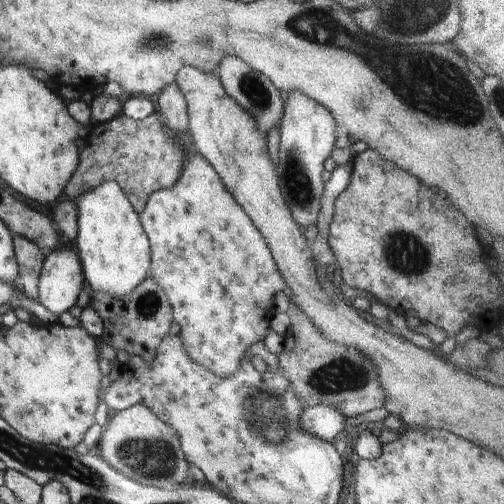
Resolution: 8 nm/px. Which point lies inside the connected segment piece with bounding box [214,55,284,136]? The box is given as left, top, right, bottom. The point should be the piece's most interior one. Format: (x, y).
(255, 93)

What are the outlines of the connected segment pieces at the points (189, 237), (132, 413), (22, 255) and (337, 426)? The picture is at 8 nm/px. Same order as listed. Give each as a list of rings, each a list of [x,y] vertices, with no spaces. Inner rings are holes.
[[[172,82],[172,84],[164,87],[163,91],[156,96],[155,101],[157,113],[162,118],[165,126],[171,130],[176,138],[186,140],[184,148],[186,152],[185,161],[178,180],[169,189],[152,192],[148,197],[146,207],[139,214],[139,219],[142,220],[142,226],[144,226],[144,230],[146,230],[148,238],[150,238],[150,246],[152,246],[151,276],[162,286],[162,290],[166,292],[168,302],[172,307],[173,322],[176,322],[178,328],[180,328],[179,337],[183,341],[184,350],[188,353],[188,356],[204,368],[210,369],[215,375],[221,378],[228,378],[241,367],[241,360],[245,357],[247,350],[251,350],[252,345],[264,342],[264,338],[268,334],[268,326],[270,326],[270,312],[272,312],[272,306],[274,306],[274,296],[278,292],[282,292],[287,286],[284,280],[282,280],[276,264],[274,264],[274,257],[270,248],[268,248],[268,244],[264,242],[262,234],[254,228],[254,224],[250,222],[250,218],[246,216],[246,212],[232,198],[232,195],[227,191],[214,167],[189,142],[189,114],[187,113],[184,95],[180,92],[178,85]]]
[[[132,405],[123,411],[112,412],[98,440],[98,449],[98,455],[113,469],[140,484],[172,488],[191,480],[179,434],[144,405]]]
[[[14,236],[14,252],[19,268],[18,287],[34,302],[39,302],[38,283],[45,255],[26,237]]]
[[[318,405],[301,410],[300,426],[306,433],[334,443],[344,434],[346,417],[334,407]]]

